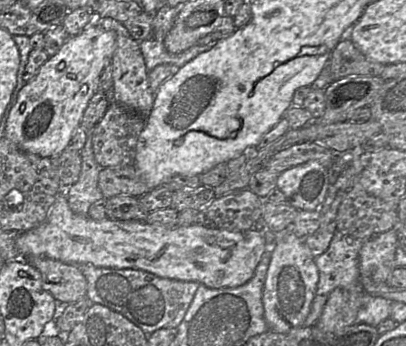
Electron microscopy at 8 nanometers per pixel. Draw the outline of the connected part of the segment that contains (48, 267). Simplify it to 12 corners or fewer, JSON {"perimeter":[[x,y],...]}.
{"perimeter":[[46,257],[21,259],[41,274],[56,302],[87,296],[79,267]]}

